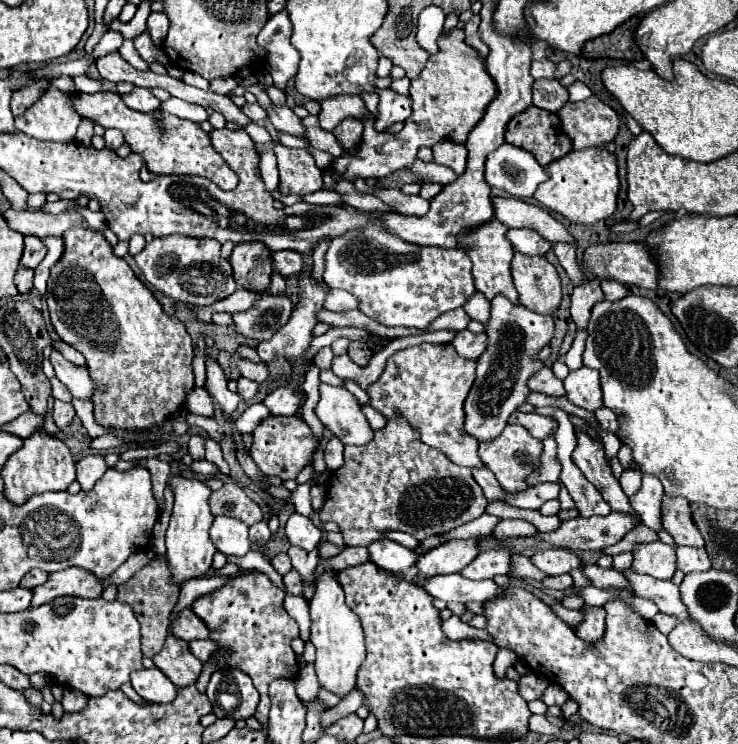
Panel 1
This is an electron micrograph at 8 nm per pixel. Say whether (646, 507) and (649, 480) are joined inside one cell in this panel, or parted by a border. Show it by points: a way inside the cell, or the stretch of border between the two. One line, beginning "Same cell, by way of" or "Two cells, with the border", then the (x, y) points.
Same cell, by way of (647, 508)

